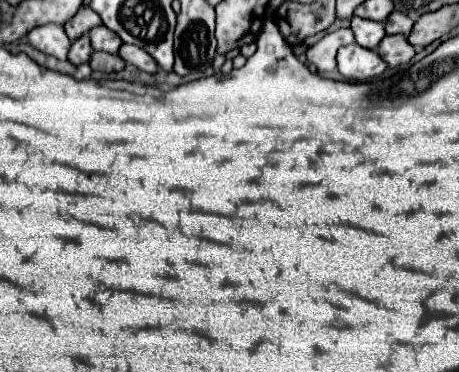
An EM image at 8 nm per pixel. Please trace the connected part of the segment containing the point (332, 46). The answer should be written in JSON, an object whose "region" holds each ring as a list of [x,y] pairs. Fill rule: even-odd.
{"region":[[[336,29],[326,33],[314,47],[306,51],[308,63],[314,63],[320,73],[336,69],[336,53],[340,47],[352,43],[352,29]]]}

